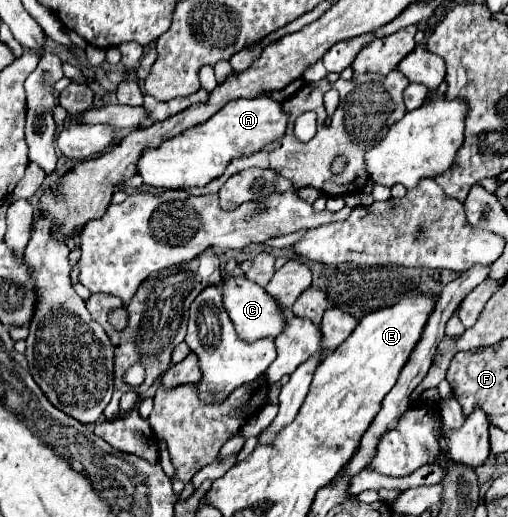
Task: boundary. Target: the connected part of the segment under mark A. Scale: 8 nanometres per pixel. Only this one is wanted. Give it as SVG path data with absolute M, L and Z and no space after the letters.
M271 97L229 101L219 113L215 113L199 127L191 127L175 135L157 149L147 149L137 163L137 173L149 187L203 187L211 179L223 175L231 159L253 155L255 151L261 151L263 147L283 139L287 119L289 117L285 115L281 103L273 101Z

